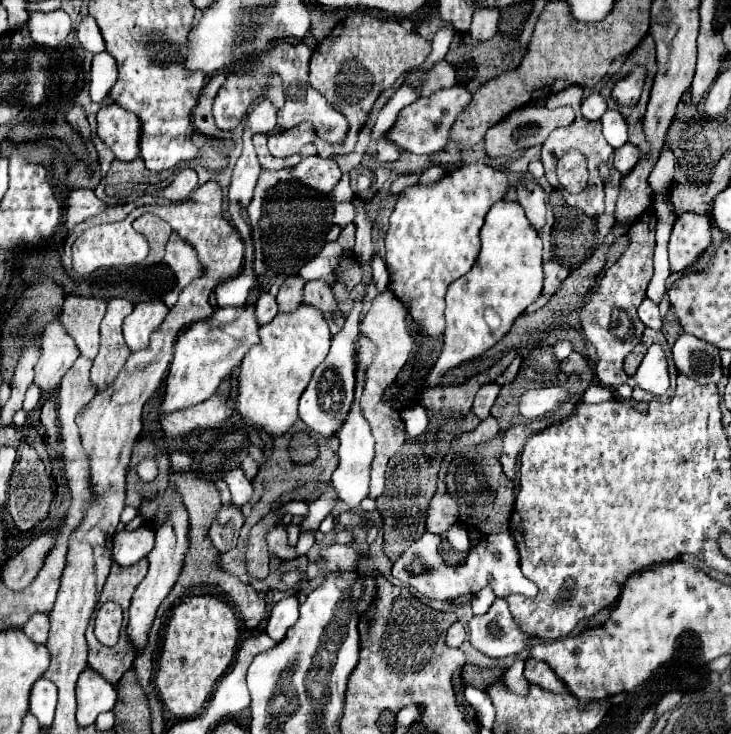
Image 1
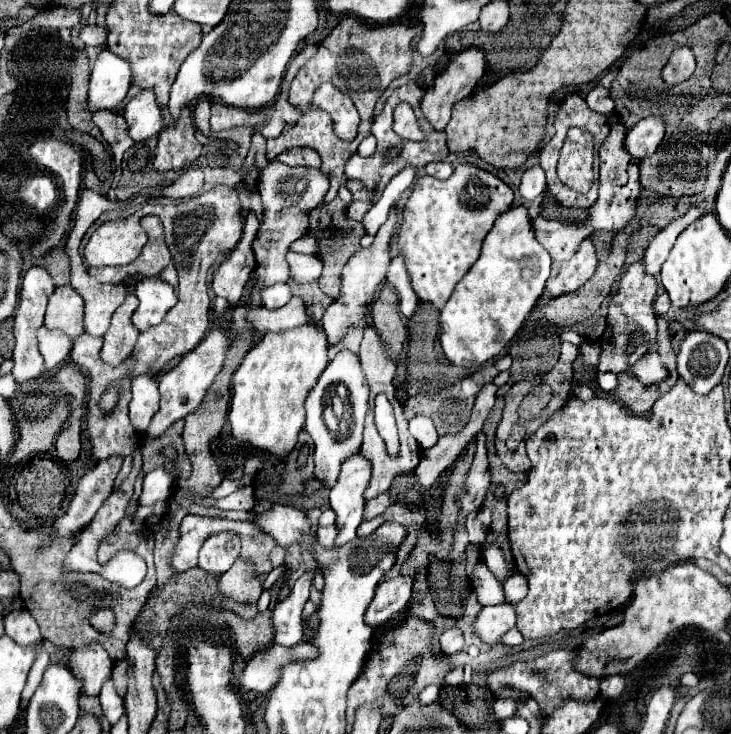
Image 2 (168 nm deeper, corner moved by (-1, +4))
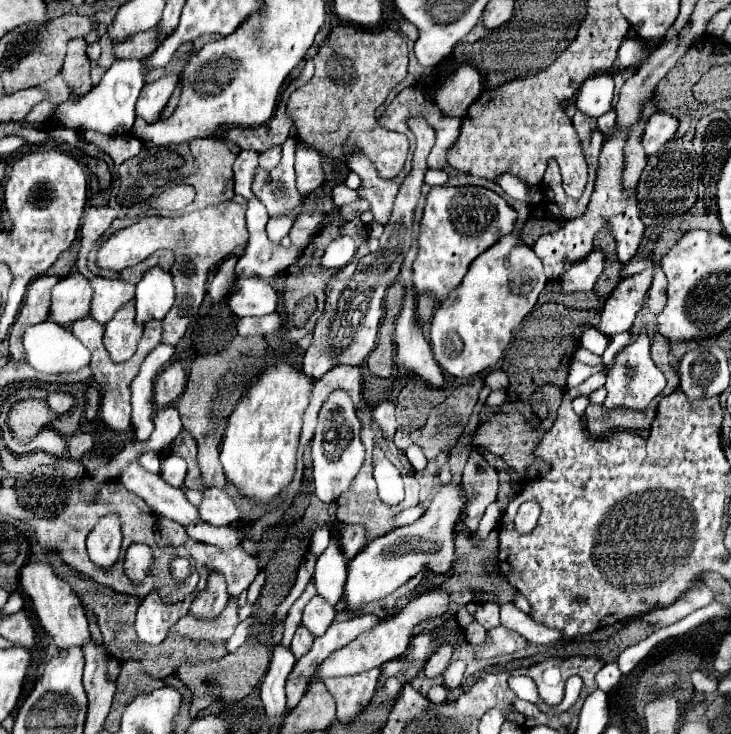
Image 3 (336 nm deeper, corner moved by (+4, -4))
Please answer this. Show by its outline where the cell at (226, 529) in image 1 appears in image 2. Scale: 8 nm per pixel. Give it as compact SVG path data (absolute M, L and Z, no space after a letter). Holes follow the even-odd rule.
M218 532L202 544L198 566L210 574L224 574L238 554L240 536L236 532Z

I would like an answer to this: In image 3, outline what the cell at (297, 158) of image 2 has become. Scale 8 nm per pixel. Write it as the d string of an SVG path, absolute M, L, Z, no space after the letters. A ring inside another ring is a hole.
M305 144L297 146L295 156L295 174L297 174L297 190L301 196L307 196L309 192L323 186L323 172L319 170L321 154Z

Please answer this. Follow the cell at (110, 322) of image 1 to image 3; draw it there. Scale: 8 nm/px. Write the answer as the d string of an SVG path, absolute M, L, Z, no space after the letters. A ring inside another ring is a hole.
M129 300L105 324L103 344L113 362L125 362L135 354L141 336L143 336L143 324L135 322L135 300Z

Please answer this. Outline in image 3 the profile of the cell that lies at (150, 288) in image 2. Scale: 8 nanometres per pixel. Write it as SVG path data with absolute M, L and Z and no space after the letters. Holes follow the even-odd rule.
M161 266L151 268L137 284L137 318L139 324L149 320L163 320L175 302L175 286L171 272Z

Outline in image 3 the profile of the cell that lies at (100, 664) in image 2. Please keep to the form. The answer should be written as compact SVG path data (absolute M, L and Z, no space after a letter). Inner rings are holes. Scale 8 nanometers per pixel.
M29 560L19 574L19 582L23 592L33 600L35 612L41 620L41 626L53 636L55 644L59 650L67 650L71 646L81 646L85 640L89 640L89 626L87 626L87 616L83 610L83 604L77 596L77 592L71 590L71 586L61 580L53 566L47 560Z

